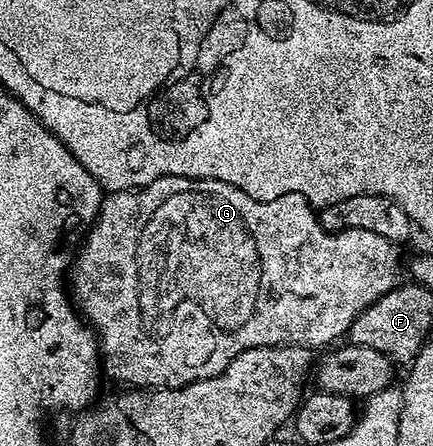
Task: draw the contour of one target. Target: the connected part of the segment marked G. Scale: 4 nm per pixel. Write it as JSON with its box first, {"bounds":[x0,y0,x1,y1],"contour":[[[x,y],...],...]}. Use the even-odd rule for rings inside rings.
{"bounds":[73,176,400,388],"contour":[[[161,176],[153,184],[141,186],[137,190],[112,190],[104,197],[99,214],[86,231],[87,239],[79,250],[79,259],[74,259],[73,298],[99,340],[102,371],[115,382],[127,382],[131,388],[178,388],[191,382],[200,382],[206,378],[225,372],[225,368],[241,352],[249,348],[262,346],[315,346],[330,347],[334,338],[350,331],[353,320],[365,312],[371,304],[381,300],[400,285],[399,250],[394,242],[377,236],[377,232],[331,229],[319,223],[316,207],[305,196],[286,194],[277,196],[277,200],[262,202],[253,200],[241,188],[225,184],[212,178],[186,178],[185,176]]]}

